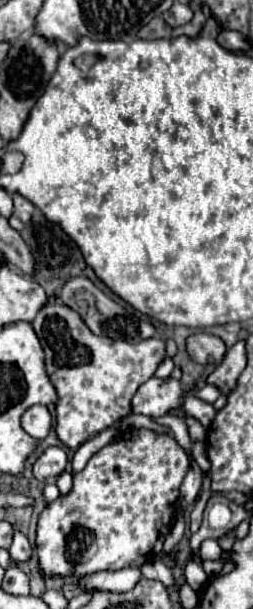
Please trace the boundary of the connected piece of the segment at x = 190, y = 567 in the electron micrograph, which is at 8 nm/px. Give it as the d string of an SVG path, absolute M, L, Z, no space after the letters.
M188 562L188 564L186 564L184 576L186 576L186 582L188 582L196 592L198 592L198 590L206 584L206 580L208 580L208 576L206 576L204 572L200 572L200 566L198 566L196 562Z

